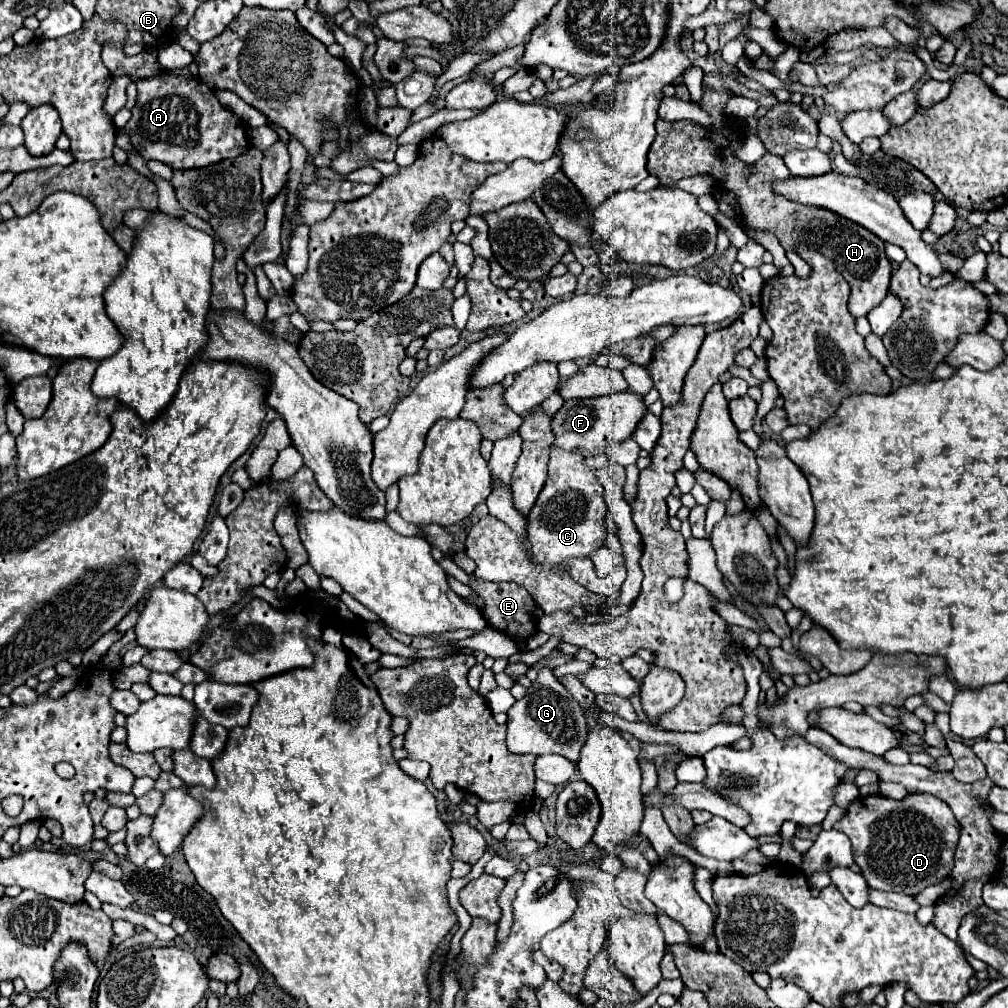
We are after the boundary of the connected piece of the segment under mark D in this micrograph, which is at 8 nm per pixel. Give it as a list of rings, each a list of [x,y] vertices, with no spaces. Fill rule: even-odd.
[[[908,794],[902,800],[892,800],[886,796],[860,796],[856,798],[842,820],[834,824],[834,830],[844,832],[852,840],[854,860],[860,866],[860,874],[874,890],[904,892],[916,896],[926,886],[938,884],[954,868],[954,854],[960,838],[960,822],[954,812],[932,794]]]

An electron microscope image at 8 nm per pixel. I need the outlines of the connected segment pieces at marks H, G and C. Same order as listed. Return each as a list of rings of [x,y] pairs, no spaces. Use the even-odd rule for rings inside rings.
[[[722,72],[704,74],[702,84],[704,84],[702,100],[698,106],[716,120],[718,128],[726,126],[730,134],[728,136],[720,134],[718,128],[702,126],[692,120],[680,120],[680,122],[660,120],[656,124],[656,140],[652,142],[648,152],[648,172],[656,176],[662,184],[672,184],[680,178],[700,176],[700,174],[712,176],[722,190],[736,194],[742,220],[750,230],[764,230],[774,234],[784,250],[796,250],[796,246],[806,244],[808,248],[818,250],[820,254],[830,258],[852,288],[850,314],[854,318],[866,316],[888,294],[892,264],[886,258],[886,244],[880,238],[876,238],[876,234],[868,234],[868,230],[864,230],[860,224],[850,222],[848,218],[840,218],[832,210],[798,204],[776,194],[774,182],[792,178],[792,172],[786,168],[786,164],[780,158],[772,154],[764,154],[754,164],[736,158],[736,150],[744,146],[744,130],[724,112],[724,104],[734,96],[734,92],[726,88]],[[718,138],[726,144],[724,148],[718,146]]]
[[[550,668],[538,672],[538,680],[528,688],[526,696],[520,698],[508,710],[508,734],[506,744],[514,754],[560,754],[572,762],[580,760],[580,750],[588,736],[588,724],[584,718],[584,708],[574,700],[574,696],[554,678]]]
[[[552,446],[548,480],[536,504],[526,514],[524,548],[528,550],[528,554],[516,554],[516,538],[512,538],[512,528],[496,516],[488,514],[472,526],[466,538],[466,552],[476,562],[474,576],[486,582],[520,584],[528,590],[528,594],[544,614],[554,614],[572,606],[598,606],[606,602],[606,596],[594,594],[572,580],[572,576],[564,570],[564,564],[570,558],[592,556],[606,544],[606,510],[604,488],[598,482],[594,468],[586,466],[584,456],[574,450]]]

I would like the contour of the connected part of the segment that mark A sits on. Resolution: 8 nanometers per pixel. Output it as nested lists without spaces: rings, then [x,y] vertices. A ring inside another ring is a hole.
[[[160,72],[156,78],[136,84],[138,102],[124,130],[146,160],[154,158],[166,162],[170,168],[200,168],[224,158],[236,158],[250,148],[246,122],[224,108],[204,82],[196,78],[172,78]],[[192,118],[196,118],[196,122],[192,122]]]

